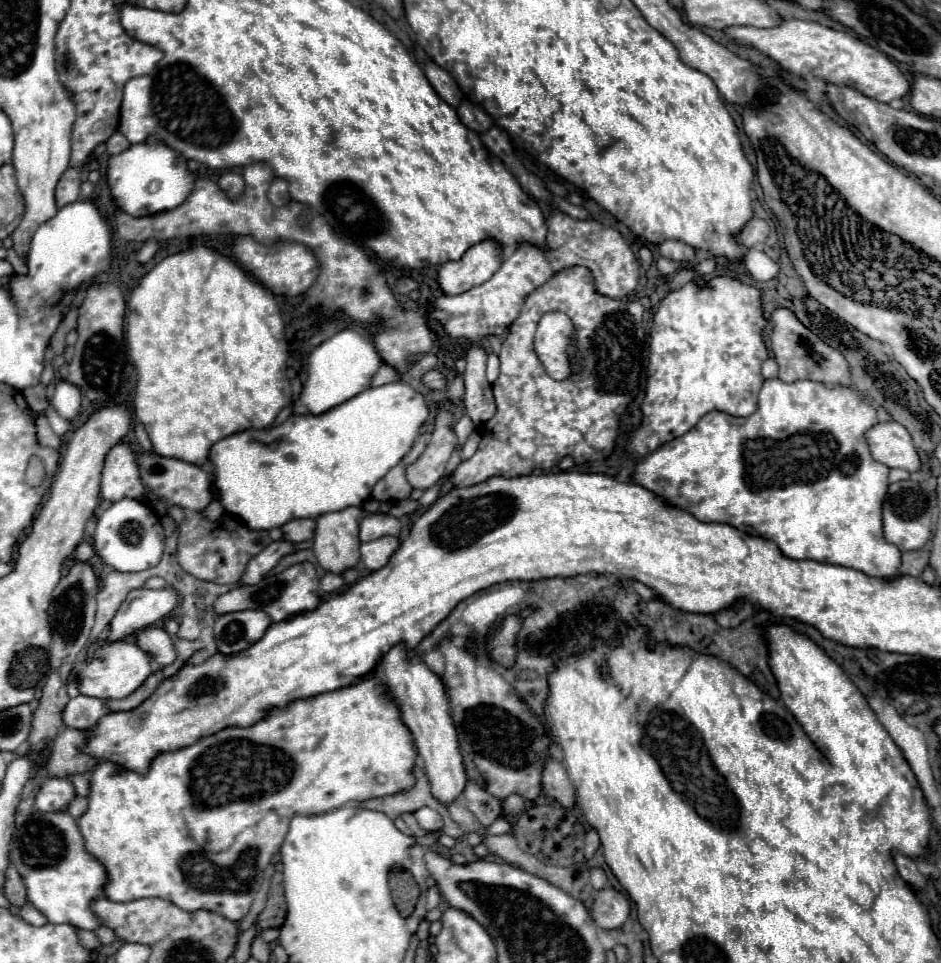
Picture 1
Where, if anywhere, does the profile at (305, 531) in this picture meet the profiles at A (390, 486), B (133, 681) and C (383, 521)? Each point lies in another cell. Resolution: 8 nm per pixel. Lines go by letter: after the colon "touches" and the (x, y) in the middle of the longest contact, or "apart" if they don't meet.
A: apart
B: apart
C: apart

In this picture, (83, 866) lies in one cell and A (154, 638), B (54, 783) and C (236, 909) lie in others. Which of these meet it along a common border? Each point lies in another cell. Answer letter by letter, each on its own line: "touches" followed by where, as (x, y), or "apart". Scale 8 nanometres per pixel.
A: apart
B: touches (49, 811)
C: touches (92, 855)

